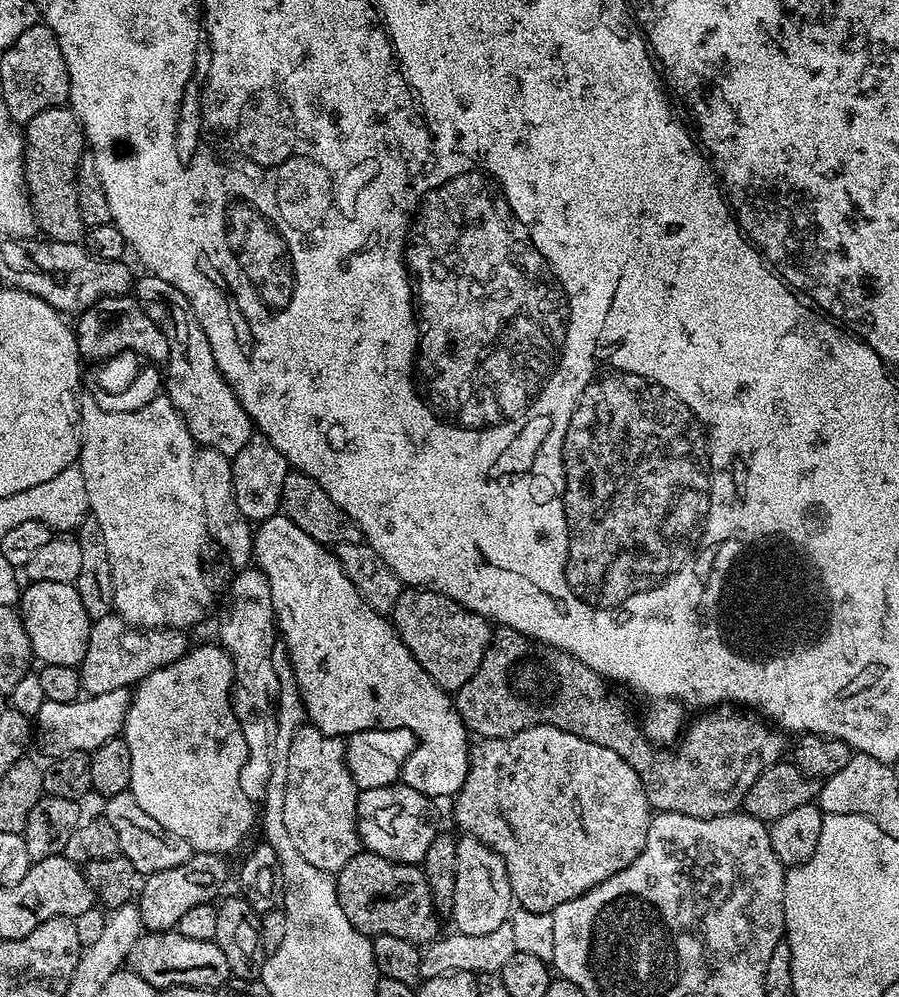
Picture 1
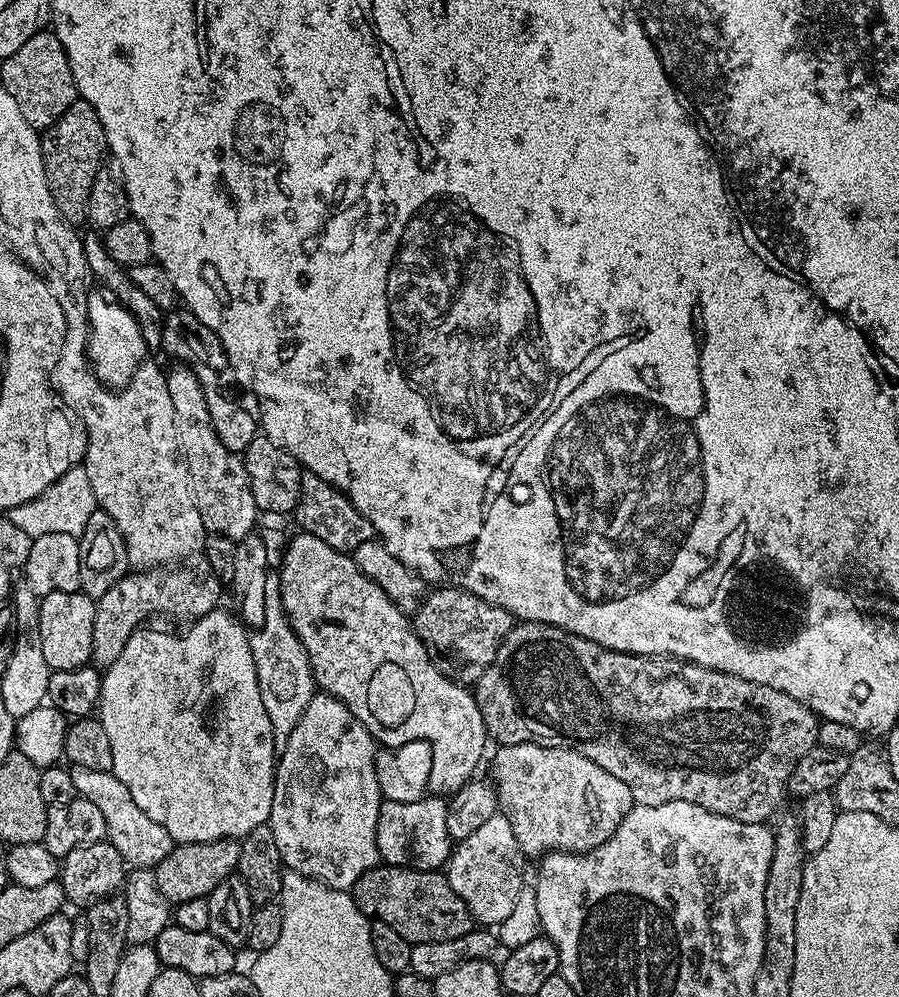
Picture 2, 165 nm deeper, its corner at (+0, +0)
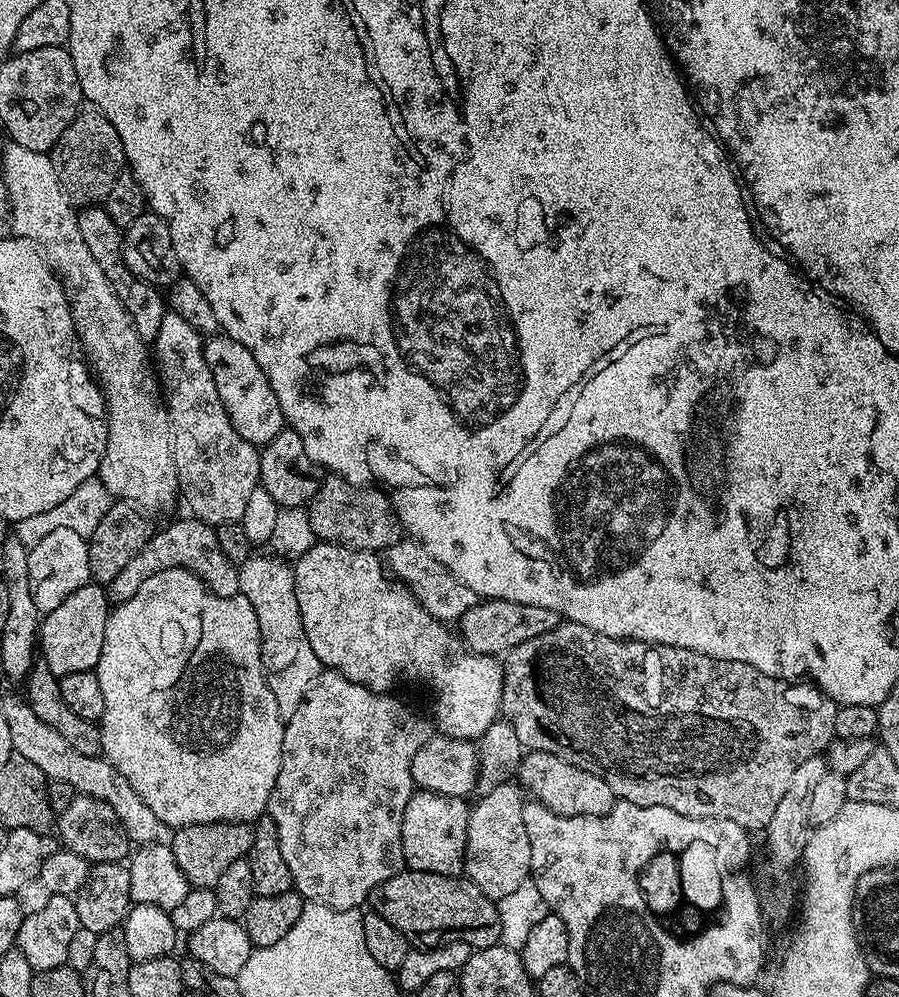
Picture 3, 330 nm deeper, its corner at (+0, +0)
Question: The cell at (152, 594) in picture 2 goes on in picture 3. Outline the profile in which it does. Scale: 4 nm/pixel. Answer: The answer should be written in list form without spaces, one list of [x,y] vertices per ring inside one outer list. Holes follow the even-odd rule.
[[[187,519],[176,520],[173,524],[166,525],[161,532],[160,529],[153,531],[146,546],[142,546],[142,550],[138,550],[138,554],[134,554],[134,558],[130,558],[130,563],[121,570],[118,578],[114,578],[108,583],[106,591],[109,601],[113,605],[126,602],[126,598],[130,598],[142,587],[142,582],[146,582],[146,578],[171,568],[190,570],[211,592],[222,598],[240,595],[239,567],[232,564],[230,558],[226,558],[226,554],[222,554],[222,546],[218,546],[215,527],[205,524],[203,520]]]

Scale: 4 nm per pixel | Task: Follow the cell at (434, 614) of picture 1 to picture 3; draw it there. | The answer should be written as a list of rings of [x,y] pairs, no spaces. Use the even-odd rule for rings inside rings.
[[[484,598],[462,614],[458,622],[459,639],[469,652],[478,656],[499,657],[522,642],[530,642],[530,638],[538,638],[538,634],[546,634],[546,630],[554,630],[561,622],[561,616],[554,610],[546,610],[546,606],[526,606],[522,602]]]

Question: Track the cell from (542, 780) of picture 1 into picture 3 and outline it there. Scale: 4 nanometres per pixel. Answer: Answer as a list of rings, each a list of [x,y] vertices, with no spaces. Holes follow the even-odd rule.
[[[525,751],[518,769],[518,784],[529,797],[559,816],[601,816],[611,810],[614,803],[610,786],[606,786],[602,778],[549,752]]]

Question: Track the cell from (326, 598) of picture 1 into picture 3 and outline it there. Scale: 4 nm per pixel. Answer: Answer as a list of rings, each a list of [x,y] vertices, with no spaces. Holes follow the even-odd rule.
[[[317,542],[313,548],[310,550],[306,550],[306,554],[302,554],[300,556],[300,559],[295,561],[294,564],[294,571],[296,573],[296,597],[298,598],[298,610],[302,614],[302,626],[306,630],[306,638],[310,638],[310,647],[314,649],[314,654],[318,654],[318,658],[320,659],[321,665],[325,669],[331,670],[333,672],[340,672],[345,676],[346,678],[350,678],[350,682],[358,682],[362,686],[366,686],[370,690],[374,690],[375,692],[386,692],[391,693],[393,691],[392,688],[395,686],[395,684],[404,684],[407,682],[407,680],[417,680],[420,684],[425,684],[426,687],[429,688],[430,691],[433,692],[434,695],[436,695],[436,716],[434,715],[434,724],[437,729],[443,735],[446,736],[453,736],[454,738],[458,738],[459,740],[470,740],[473,742],[479,741],[480,735],[489,728],[489,726],[498,719],[498,717],[501,715],[500,711],[500,699],[502,698],[502,682],[504,681],[504,669],[502,667],[501,661],[497,659],[495,656],[478,656],[474,652],[469,652],[465,650],[457,641],[454,639],[452,641],[452,636],[450,633],[448,633],[449,625],[445,623],[443,620],[436,620],[433,618],[430,614],[426,614],[426,610],[422,610],[422,606],[420,603],[417,602],[417,600],[414,598],[414,594],[410,591],[407,586],[400,583],[399,580],[393,578],[389,573],[386,571],[385,565],[382,563],[381,557],[377,555],[375,552],[359,552],[358,550],[354,550],[353,548],[339,548],[337,544],[325,544],[323,542]]]

